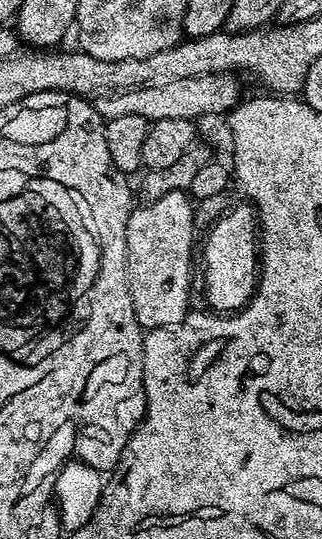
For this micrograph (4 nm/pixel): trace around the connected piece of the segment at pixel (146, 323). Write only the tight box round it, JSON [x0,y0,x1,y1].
[126,191,197,329]

